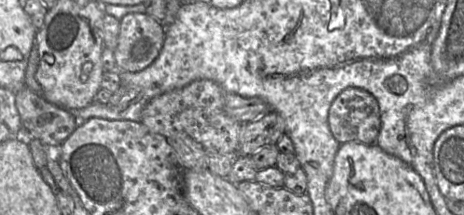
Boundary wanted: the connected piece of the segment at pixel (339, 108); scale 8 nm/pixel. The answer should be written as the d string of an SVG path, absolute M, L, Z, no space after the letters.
M346 88L331 104L329 127L340 144L361 142L371 145L375 143L381 127L377 99L365 89Z

